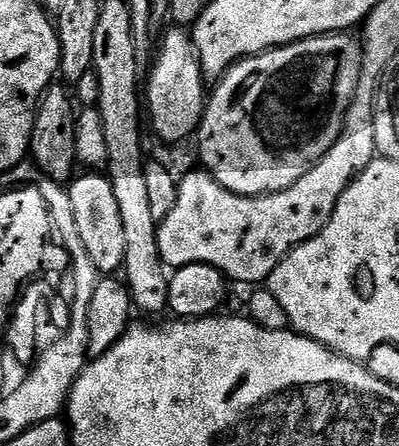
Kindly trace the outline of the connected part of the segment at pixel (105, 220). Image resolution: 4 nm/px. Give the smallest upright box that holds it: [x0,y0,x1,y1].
[67,173,125,273]

